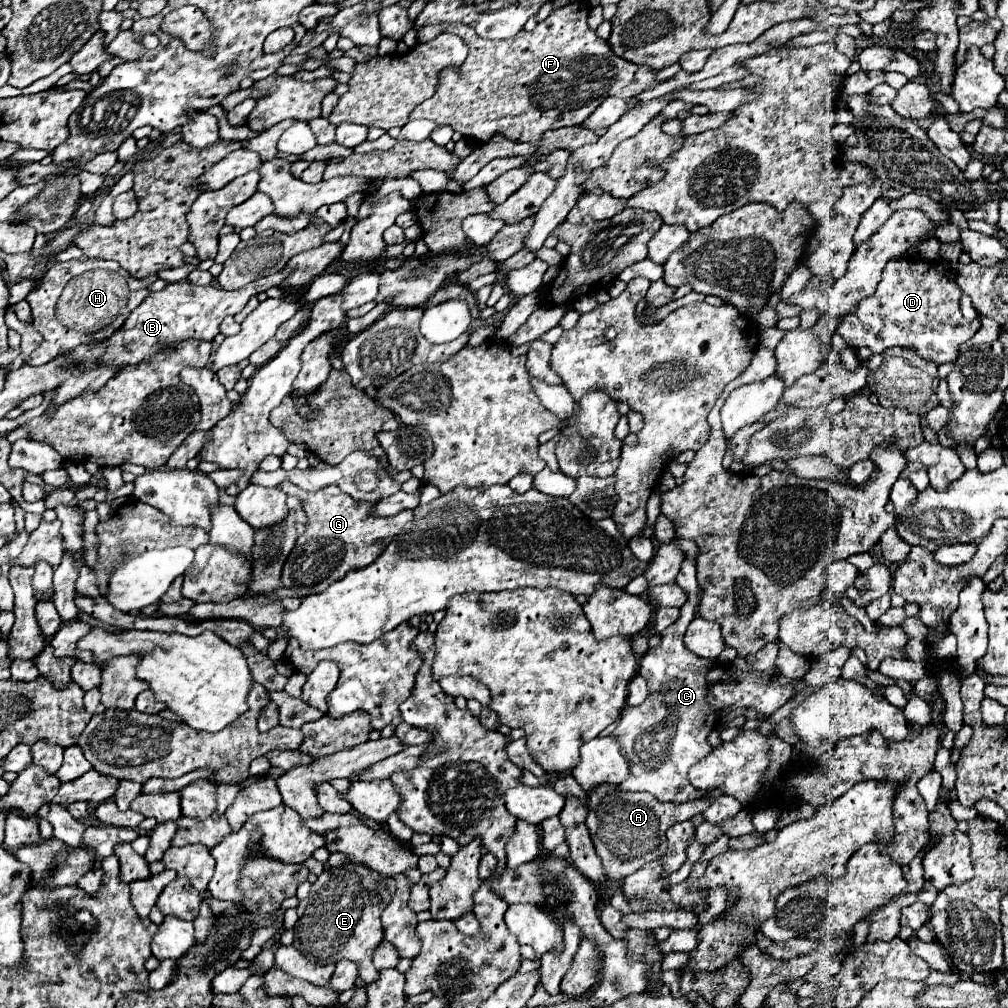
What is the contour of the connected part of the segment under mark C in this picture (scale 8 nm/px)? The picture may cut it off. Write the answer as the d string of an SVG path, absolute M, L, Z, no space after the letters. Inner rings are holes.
M692 559L682 561L676 583L688 595L686 605L680 609L680 619L660 633L662 641L640 659L638 667L638 673L646 679L650 693L642 705L626 705L622 709L612 735L622 745L622 755L626 757L630 767L628 779L618 785L622 791L646 791L658 797L658 801L686 803L712 793L712 789L694 789L694 785L690 785L688 781L688 769L712 751L712 747L708 745L708 735L718 725L720 715L726 715L732 709L752 707L756 713L768 717L790 699L794 689L778 685L778 679L782 675L776 667L762 673L732 673L732 669L724 669L716 661L700 659L690 653L684 647L682 637L688 623L697 615L700 601L696 565ZM762 675L768 675L768 679L764 683L758 683L756 679Z

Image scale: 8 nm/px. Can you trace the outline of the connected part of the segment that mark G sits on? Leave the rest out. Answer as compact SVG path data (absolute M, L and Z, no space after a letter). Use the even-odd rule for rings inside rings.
M282 481L278 487L288 496L298 495L308 517L306 531L298 537L298 545L294 545L294 553L290 553L282 569L282 585L294 589L302 597L322 593L336 577L342 579L348 571L368 567L372 561L378 559L378 555L386 549L394 535L398 535L402 527L414 517L410 509L404 509L402 513L396 513L392 517L374 517L370 513L370 509L374 509L374 503L354 501L350 495L342 493L342 489L334 485L314 493L304 491L290 481ZM324 563L328 563L326 571L320 569L320 565Z

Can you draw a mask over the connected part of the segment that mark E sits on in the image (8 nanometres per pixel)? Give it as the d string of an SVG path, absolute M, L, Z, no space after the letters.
M342 861L336 867L326 869L312 885L310 897L298 905L298 921L294 925L294 947L314 963L336 963L350 959L358 965L360 977L366 983L378 979L378 969L372 963L374 949L384 941L380 915L392 901L396 883L378 871L366 869L366 865Z

